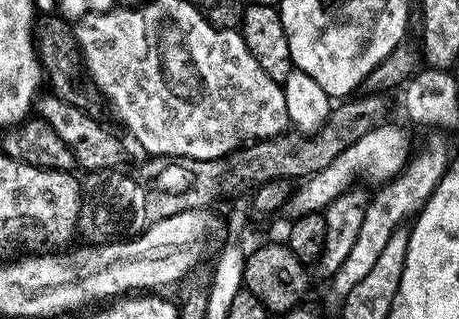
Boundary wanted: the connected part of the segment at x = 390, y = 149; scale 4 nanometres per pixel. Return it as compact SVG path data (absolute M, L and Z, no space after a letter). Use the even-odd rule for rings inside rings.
M383 122L374 126L368 132L363 134L359 140L351 144L347 150L343 150L333 162L323 170L304 179L290 193L287 201L287 211L289 218L297 219L300 216L306 216L308 213L321 212L332 202L339 194L348 191L354 185L357 176L363 176L371 180L375 186L380 186L389 180L393 180L405 168L413 150L413 141L411 142L408 132L399 128L395 124Z

